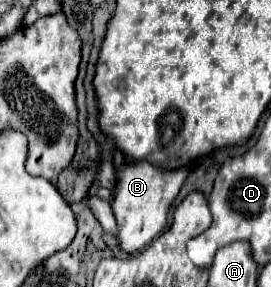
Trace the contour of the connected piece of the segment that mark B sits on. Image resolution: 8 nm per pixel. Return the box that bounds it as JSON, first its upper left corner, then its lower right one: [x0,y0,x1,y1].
[112,161,188,253]

